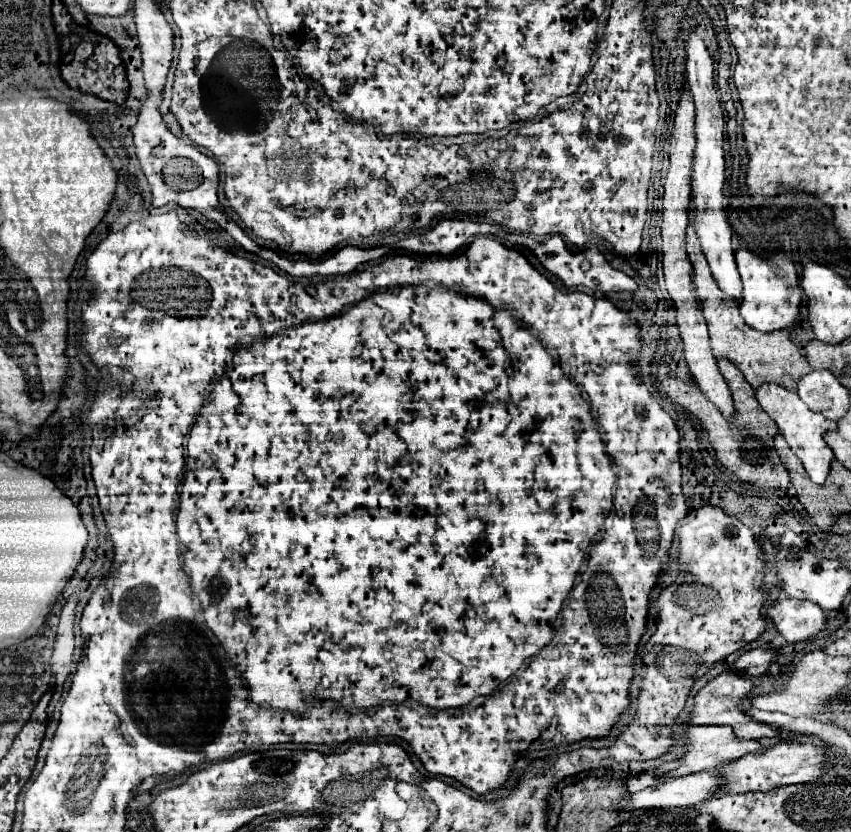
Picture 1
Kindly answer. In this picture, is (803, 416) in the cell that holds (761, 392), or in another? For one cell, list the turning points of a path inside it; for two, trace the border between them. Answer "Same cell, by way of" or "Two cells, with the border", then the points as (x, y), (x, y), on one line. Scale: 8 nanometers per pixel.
Same cell, by way of (784, 404)

